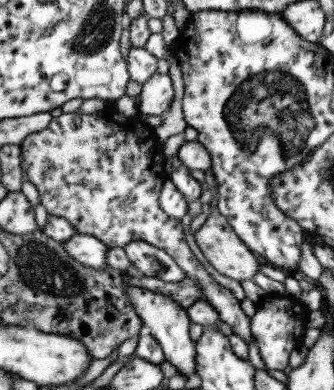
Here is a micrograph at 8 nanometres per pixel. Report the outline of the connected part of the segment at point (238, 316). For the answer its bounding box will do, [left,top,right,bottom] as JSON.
[18,106,252,342]

